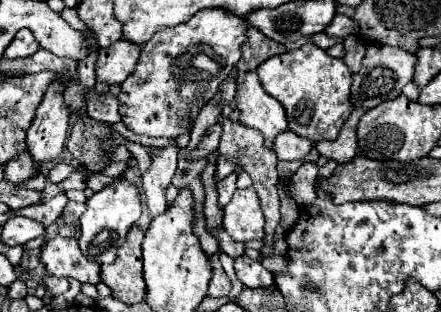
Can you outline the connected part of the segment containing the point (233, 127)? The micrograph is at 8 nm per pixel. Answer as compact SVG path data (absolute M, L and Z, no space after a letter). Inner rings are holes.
M219 116L219 124L223 126L223 134L221 134L221 142L219 142L219 156L227 158L227 160L237 160L237 166L241 170L245 170L251 180L253 180L253 188L257 190L257 196L261 200L261 208L265 214L265 248L263 248L263 260L261 264L269 270L269 272L279 272L279 268L285 268L285 256L271 256L271 246L273 246L273 230L279 224L279 198L277 198L277 156L271 148L267 148L263 144L263 136L261 132L255 132L253 128L241 124L239 120L227 118L227 116Z

